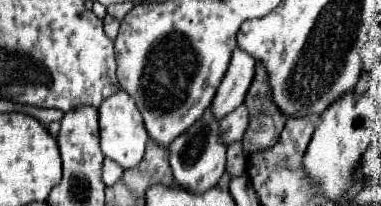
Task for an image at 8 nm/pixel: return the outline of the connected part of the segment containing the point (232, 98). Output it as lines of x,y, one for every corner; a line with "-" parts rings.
242,48
232,52
228,72
212,100
212,112
216,118
224,118
228,112
238,108
244,102
244,96
254,78
254,58

